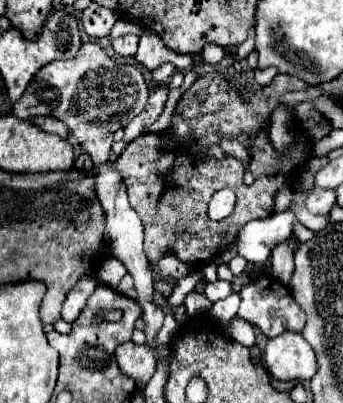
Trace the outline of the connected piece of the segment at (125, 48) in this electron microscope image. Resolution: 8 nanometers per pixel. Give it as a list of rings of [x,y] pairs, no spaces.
[[[116,37],[114,41],[112,41],[112,47],[114,47],[114,51],[118,53],[118,55],[122,55],[122,57],[130,57],[130,55],[134,55],[136,53],[136,47],[138,47],[138,37]]]

